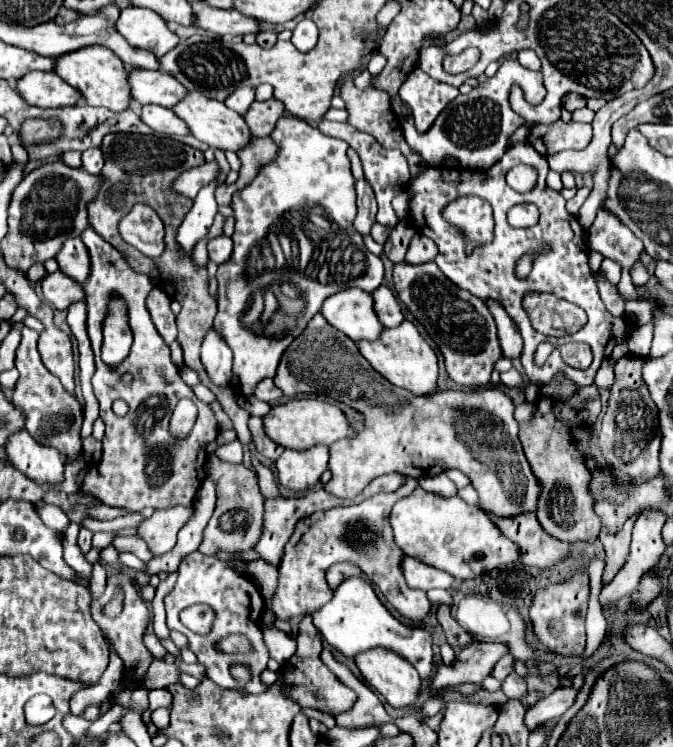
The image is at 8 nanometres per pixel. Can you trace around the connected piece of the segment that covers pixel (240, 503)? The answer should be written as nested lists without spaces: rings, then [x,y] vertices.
[[[210,455],[206,461],[206,473],[216,481],[218,501],[210,523],[202,533],[202,543],[198,547],[200,553],[214,555],[216,551],[248,551],[260,539],[262,531],[262,515],[264,515],[264,497],[258,489],[256,475],[244,465],[232,465],[220,461],[216,455]]]

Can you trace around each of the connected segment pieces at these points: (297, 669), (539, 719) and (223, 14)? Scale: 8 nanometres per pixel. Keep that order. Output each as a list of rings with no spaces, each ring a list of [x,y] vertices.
[[[304,617],[300,621],[300,631],[298,631],[298,649],[296,649],[296,655],[286,663],[284,669],[290,669],[286,671],[286,677],[288,681],[296,683],[298,687],[294,691],[290,691],[290,697],[296,699],[302,707],[312,707],[312,709],[322,709],[330,715],[338,715],[342,711],[348,711],[354,707],[358,695],[346,687],[344,683],[340,683],[340,679],[324,667],[324,663],[320,661],[320,651],[322,651],[322,637],[318,633],[318,629],[314,627],[312,623],[312,617]]]
[[[584,673],[576,675],[572,681],[572,687],[560,687],[552,695],[540,699],[534,707],[530,707],[524,717],[526,729],[534,731],[538,725],[546,721],[556,721],[574,703],[574,695],[582,687],[582,679],[584,679]]]
[[[202,7],[196,13],[196,25],[212,31],[216,35],[248,35],[248,33],[260,33],[260,21],[252,19],[248,15],[242,15],[236,9],[216,9],[216,7]]]

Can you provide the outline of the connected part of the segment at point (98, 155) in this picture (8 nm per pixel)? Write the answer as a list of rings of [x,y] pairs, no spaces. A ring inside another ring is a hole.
[[[98,147],[86,149],[86,151],[82,153],[82,167],[84,167],[88,173],[100,175],[102,165],[104,165],[104,157],[102,157],[102,151],[100,151]]]

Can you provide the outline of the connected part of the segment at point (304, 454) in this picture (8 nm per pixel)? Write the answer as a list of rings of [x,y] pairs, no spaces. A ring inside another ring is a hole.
[[[312,447],[308,451],[286,449],[278,461],[278,483],[290,491],[314,489],[320,475],[328,469],[328,447]]]

